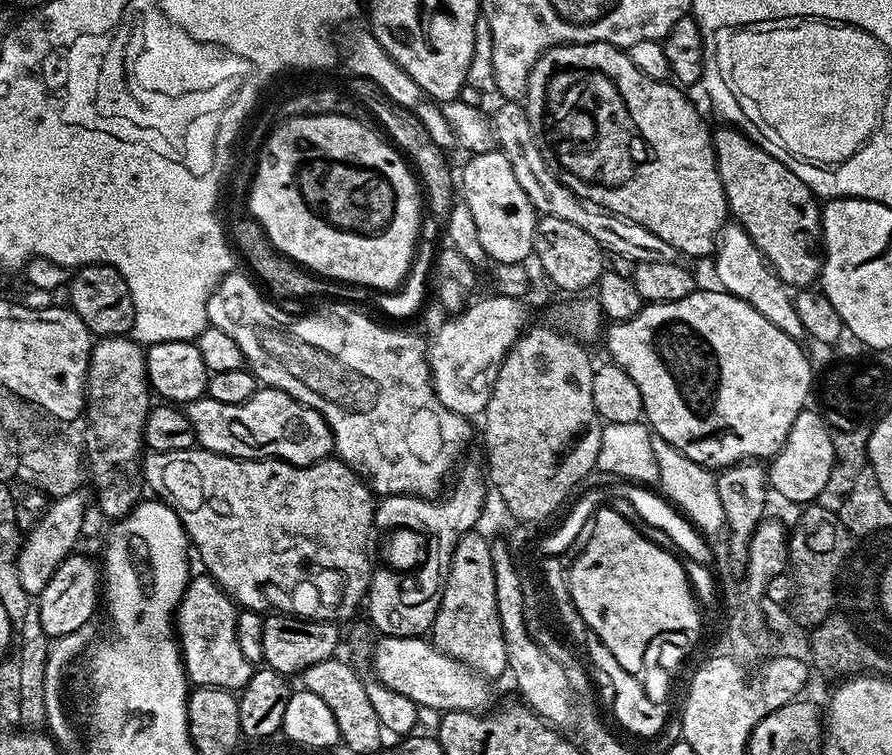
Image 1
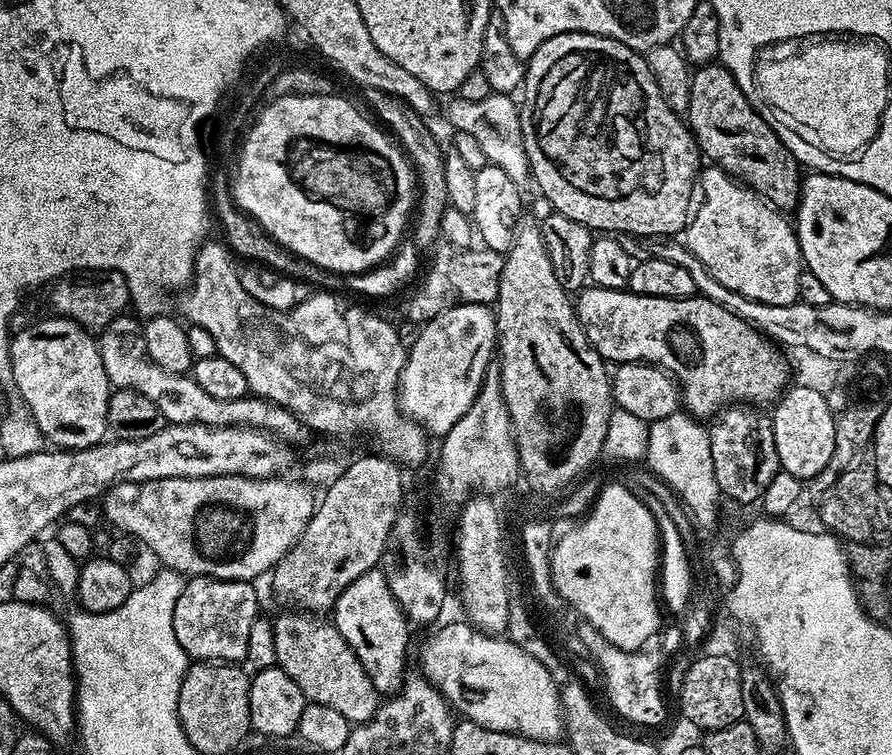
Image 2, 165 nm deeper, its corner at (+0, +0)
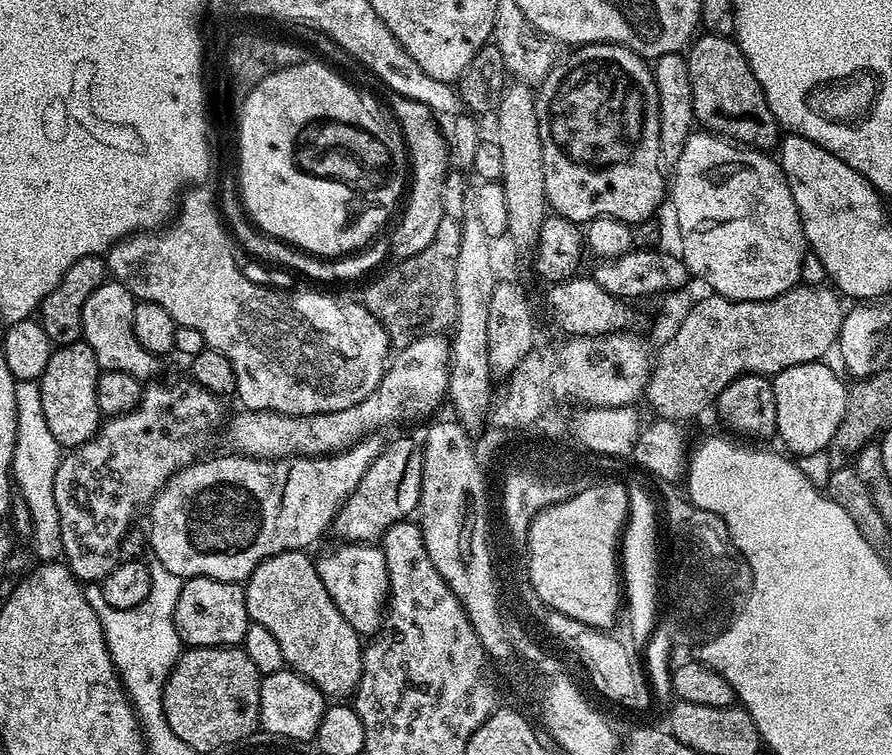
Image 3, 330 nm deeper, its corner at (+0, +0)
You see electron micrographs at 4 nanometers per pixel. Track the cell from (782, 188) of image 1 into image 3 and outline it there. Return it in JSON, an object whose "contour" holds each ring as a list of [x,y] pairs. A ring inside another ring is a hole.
{"contour":[[[700,34],[687,49],[690,82],[694,86],[694,114],[707,131],[723,136],[741,146],[757,150],[772,150],[782,136],[780,123],[766,102],[750,62],[730,36]]]}

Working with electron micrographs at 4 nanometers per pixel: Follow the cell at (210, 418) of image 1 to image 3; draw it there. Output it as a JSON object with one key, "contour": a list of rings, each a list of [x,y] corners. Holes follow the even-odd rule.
{"contour":[[[107,279],[90,298],[86,298],[86,306],[82,306],[82,340],[94,350],[94,358],[101,372],[122,370],[122,374],[130,374],[141,382],[152,382],[160,375],[161,357],[146,350],[138,342],[134,334],[134,310],[138,301],[131,290],[122,286],[117,280]]]}

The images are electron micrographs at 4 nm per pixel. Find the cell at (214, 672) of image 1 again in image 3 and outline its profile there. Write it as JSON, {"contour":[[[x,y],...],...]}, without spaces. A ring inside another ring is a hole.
{"contour":[[[205,576],[185,579],[173,614],[181,645],[188,648],[227,648],[241,643],[250,623],[244,589],[230,580]]]}

